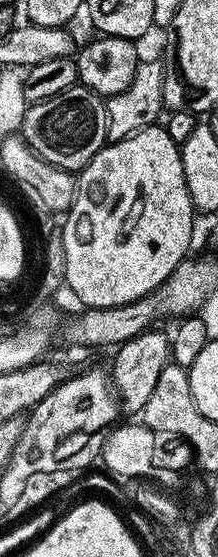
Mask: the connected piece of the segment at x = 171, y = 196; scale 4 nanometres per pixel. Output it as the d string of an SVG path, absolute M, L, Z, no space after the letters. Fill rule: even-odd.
M156 124L147 126L144 130L138 130L131 134L125 140L112 142L97 152L88 166L83 167L77 174L77 185L75 188L75 199L71 209L65 215L67 223L61 226L63 231L63 247L65 248L65 279L66 289L72 290L87 308L98 308L101 306L124 306L157 288L167 279L177 268L177 264L188 257L192 249L190 244L190 234L193 232L193 226L197 222L197 211L191 205L189 188L185 184L185 172L183 171L183 156L180 143L175 142L169 136L169 132L162 125Z

